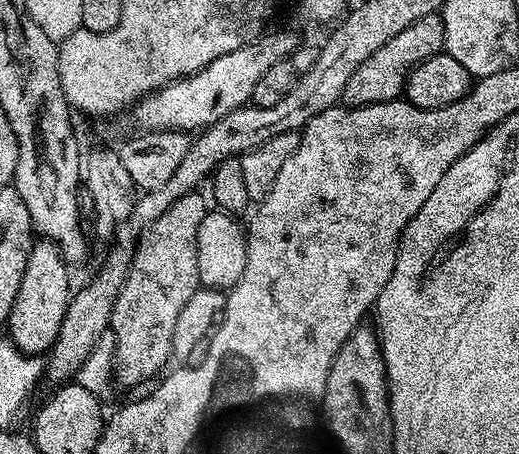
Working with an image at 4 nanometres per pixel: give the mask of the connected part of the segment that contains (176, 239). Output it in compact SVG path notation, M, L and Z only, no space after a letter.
M196 191L182 195L182 199L178 199L172 207L166 207L166 211L162 211L162 215L158 215L158 219L148 225L136 242L128 278L112 308L110 331L116 344L114 381L117 386L140 385L143 381L150 380L167 363L168 357L173 356L174 322L182 312L182 307L190 303L190 295L194 295L201 288L198 275L198 226L202 224L206 206L200 195Z

